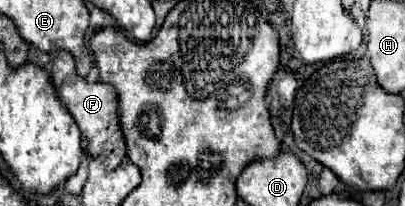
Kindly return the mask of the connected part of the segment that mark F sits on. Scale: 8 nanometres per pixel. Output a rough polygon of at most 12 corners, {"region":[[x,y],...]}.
{"region":[[59,51],[51,83],[81,129],[89,157],[105,153],[105,169],[125,155],[117,95],[75,73],[73,55]]}

